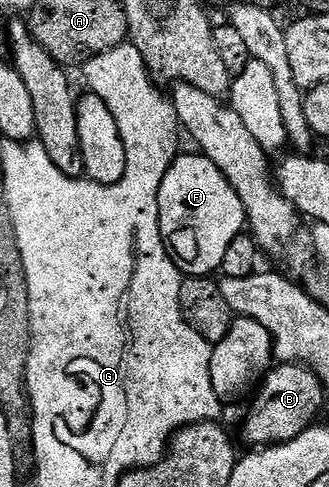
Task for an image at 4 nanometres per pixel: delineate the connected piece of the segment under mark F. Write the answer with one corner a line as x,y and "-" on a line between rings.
199,153
184,154
177,154
166,177
162,177
162,189
158,189
160,235
164,238
166,249
176,263
181,276
202,275
208,277
220,271
222,257
226,257
226,249
229,247
230,241
234,241
234,237
242,234
246,227
246,220
238,193
220,172
218,165
214,165
205,155

